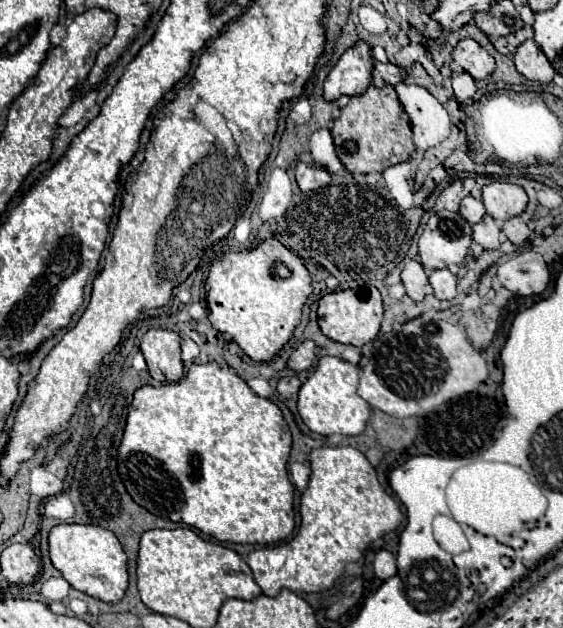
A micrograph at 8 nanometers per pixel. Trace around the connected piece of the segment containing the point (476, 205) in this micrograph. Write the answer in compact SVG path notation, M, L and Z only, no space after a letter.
M463 198L461 206L459 206L459 214L473 226L477 222L481 222L481 218L485 216L485 206L481 200L475 198Z

